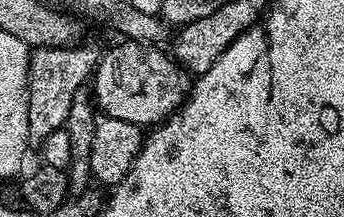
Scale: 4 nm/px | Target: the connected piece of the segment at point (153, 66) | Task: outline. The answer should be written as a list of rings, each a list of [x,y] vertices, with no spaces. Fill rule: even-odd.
[[[126,38],[118,41],[120,44],[112,46],[108,52],[104,51],[99,57],[98,64],[93,69],[93,99],[96,109],[102,115],[109,118],[117,118],[126,124],[138,124],[140,126],[158,126],[171,115],[178,112],[187,99],[193,83],[192,77],[186,68],[182,68],[174,55],[167,56],[162,47],[153,44],[142,44],[140,40]]]

